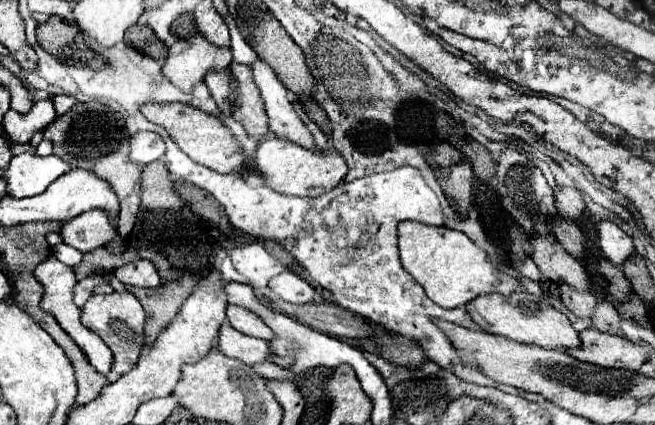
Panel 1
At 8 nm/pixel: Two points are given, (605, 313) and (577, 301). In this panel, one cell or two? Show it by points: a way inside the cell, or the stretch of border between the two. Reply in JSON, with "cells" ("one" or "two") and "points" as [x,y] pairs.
{"cells":"two","points":[[592,319],[592,316],[594,315],[594,310],[596,309],[598,302]]}

